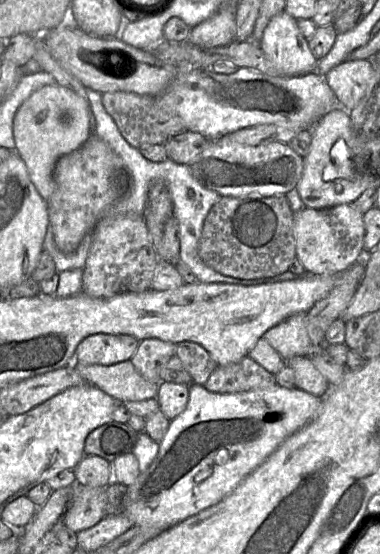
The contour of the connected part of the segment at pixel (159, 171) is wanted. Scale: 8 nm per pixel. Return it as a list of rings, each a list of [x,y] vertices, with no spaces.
[[[86,89],[87,101],[90,106],[91,114],[94,118],[96,132],[102,136],[109,147],[123,160],[133,177],[132,193],[128,198],[113,206],[112,213],[109,216],[143,216],[145,203],[148,197],[148,191],[153,182],[163,183],[170,194],[173,206],[173,216],[177,219],[179,229],[178,238],[180,244],[180,261],[188,265],[197,280],[202,283],[226,283],[238,284],[243,286],[254,286],[278,281],[294,280],[299,278],[297,274],[286,271],[274,277],[265,277],[260,279],[238,279],[216,272],[208,267],[198,255],[198,243],[202,233],[204,220],[211,207],[222,197],[217,192],[204,187],[192,174],[188,165],[178,164],[167,157],[161,162],[152,162],[147,160],[138,150],[130,145],[120,134],[114,120],[105,110],[101,93]]]

